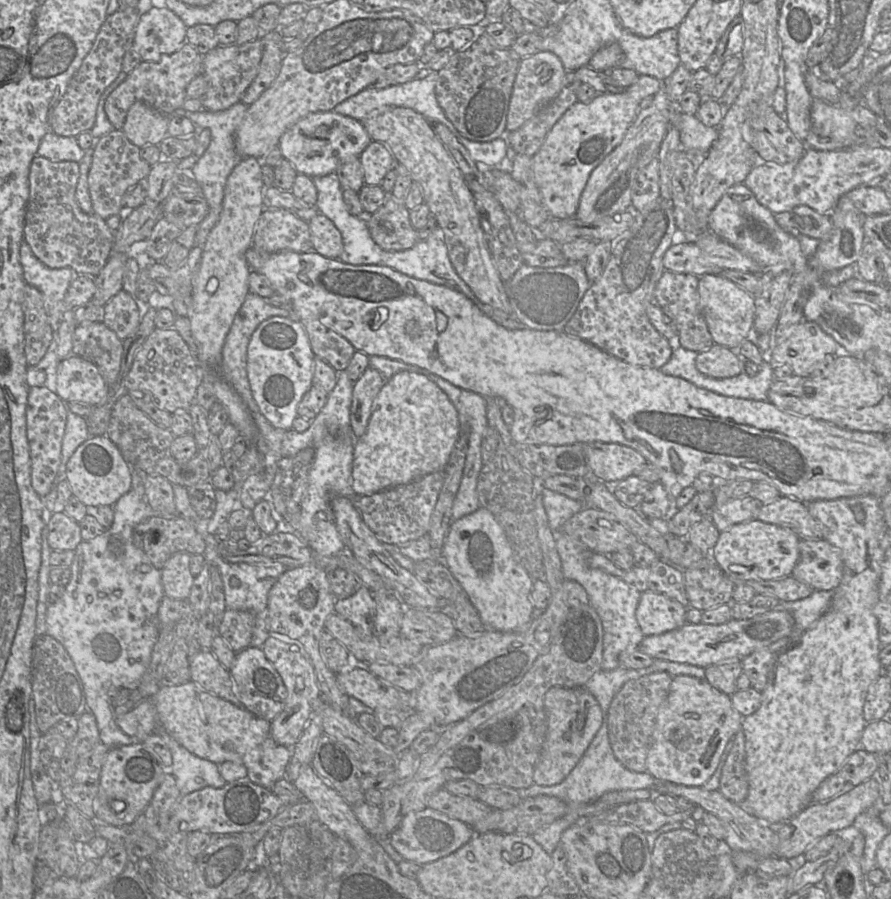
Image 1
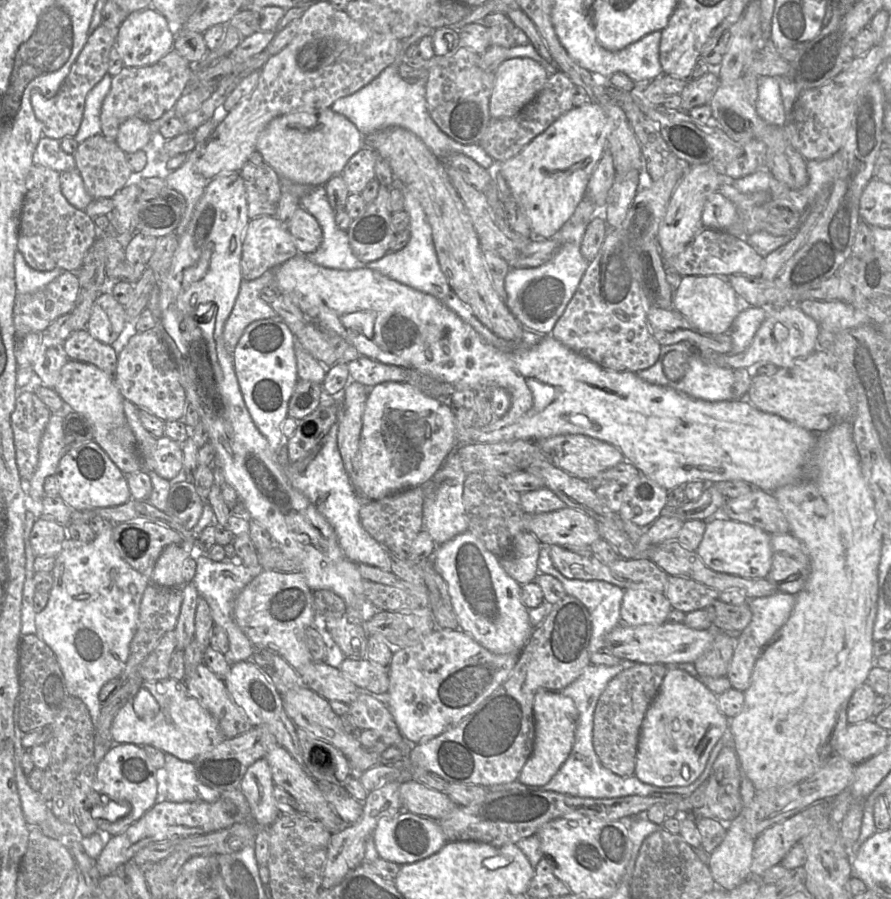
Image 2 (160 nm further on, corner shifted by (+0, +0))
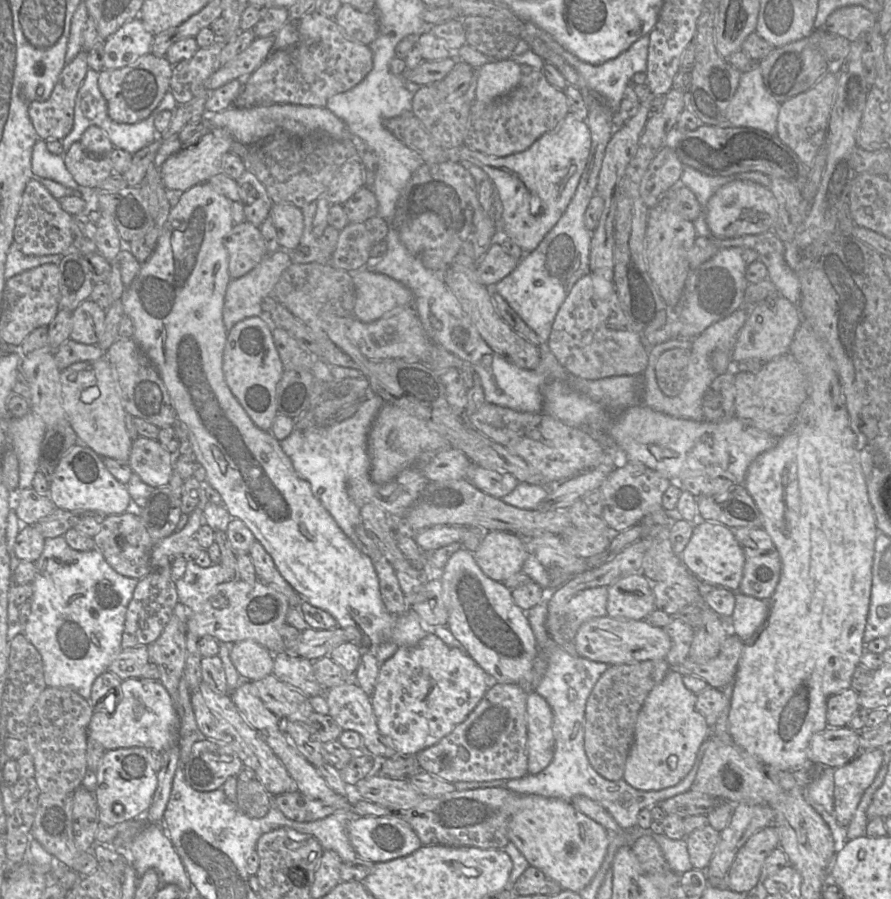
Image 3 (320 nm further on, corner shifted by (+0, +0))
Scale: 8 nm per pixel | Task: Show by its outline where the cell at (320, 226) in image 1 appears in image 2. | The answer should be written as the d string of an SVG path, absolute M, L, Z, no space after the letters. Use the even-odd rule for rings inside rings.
M299 206L286 227L292 236L299 255L315 252L323 240L323 232L318 221L302 206Z

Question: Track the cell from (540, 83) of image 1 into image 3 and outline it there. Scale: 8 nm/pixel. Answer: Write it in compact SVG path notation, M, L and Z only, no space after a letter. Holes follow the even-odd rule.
M512 60L487 63L478 69L476 100L488 102L504 96L519 84L521 65Z

